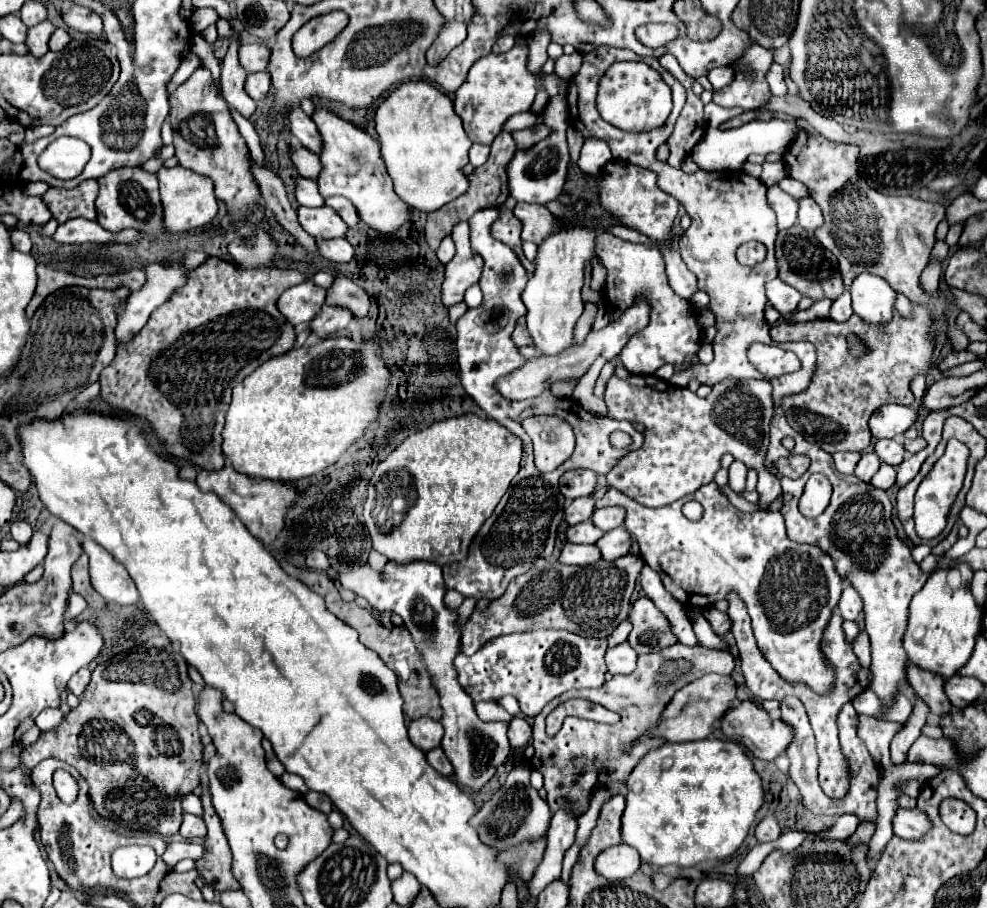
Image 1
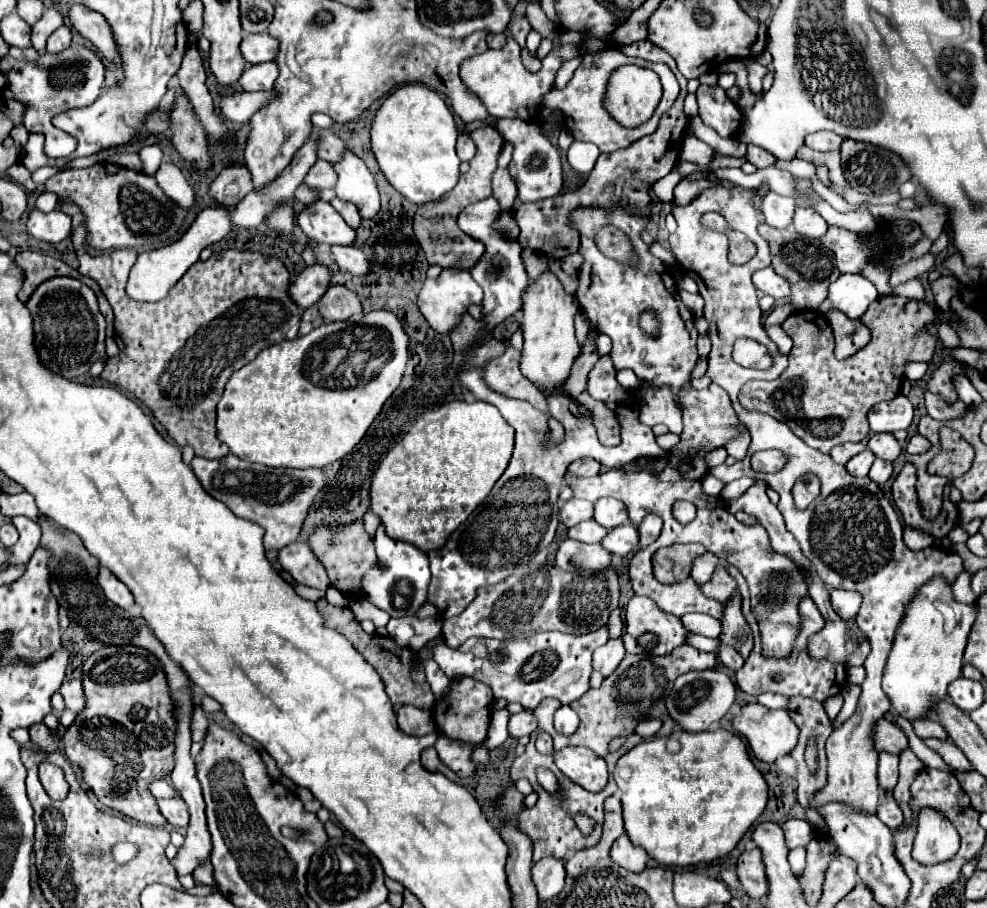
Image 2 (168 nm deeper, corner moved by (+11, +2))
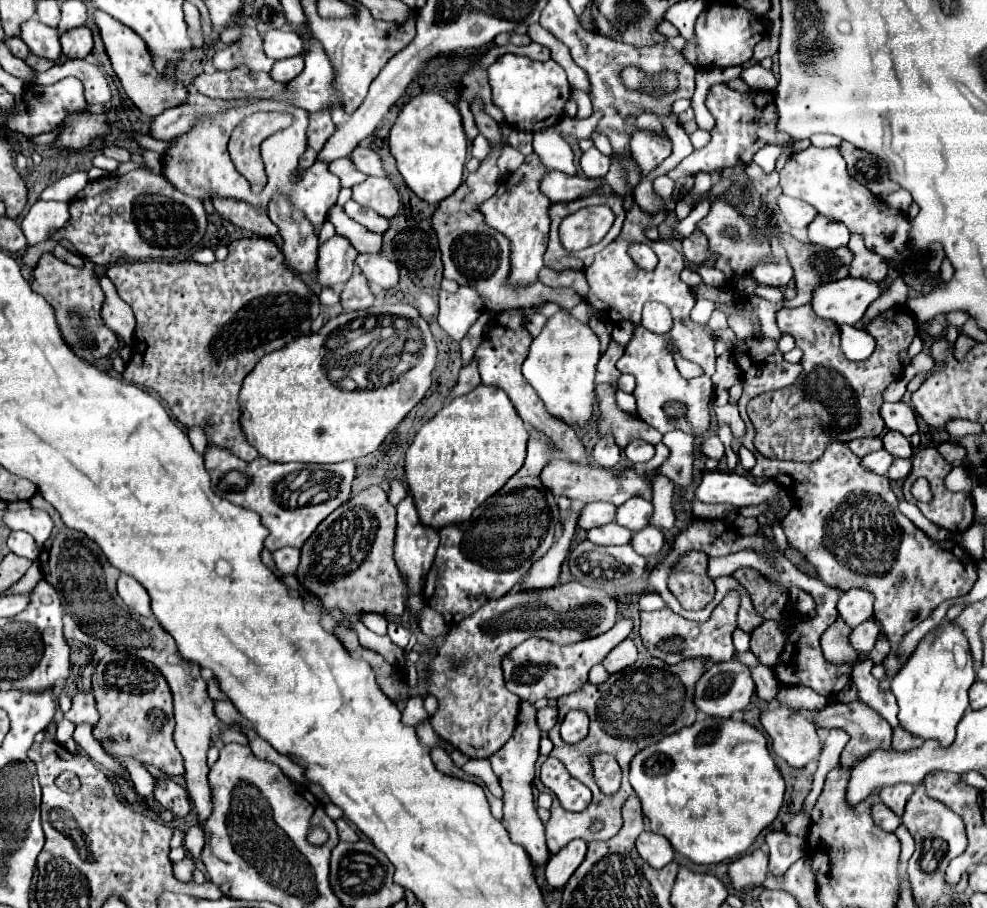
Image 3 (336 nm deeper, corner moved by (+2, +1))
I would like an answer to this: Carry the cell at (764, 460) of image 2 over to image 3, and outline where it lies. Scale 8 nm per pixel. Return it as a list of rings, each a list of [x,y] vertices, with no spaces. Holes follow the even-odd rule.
[[[809,304],[781,308],[777,312],[777,326],[783,334],[791,334],[795,346],[803,350],[803,374],[795,386],[759,394],[747,404],[749,420],[755,426],[755,448],[767,458],[815,462],[829,444],[829,434],[821,424],[827,424],[831,434],[843,442],[881,436],[885,432],[885,422],[879,414],[883,404],[881,394],[903,374],[903,364],[897,356],[917,334],[913,314],[911,318],[907,314],[893,314],[891,320],[887,316],[877,316],[871,322],[871,336],[877,340],[877,348],[863,362],[845,360],[839,346],[837,324],[819,318]]]

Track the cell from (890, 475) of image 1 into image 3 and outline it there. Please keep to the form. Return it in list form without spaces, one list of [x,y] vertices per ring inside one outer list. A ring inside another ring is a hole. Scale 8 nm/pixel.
[[[893,460],[887,476],[891,480],[903,480],[909,472],[911,472],[911,460]]]

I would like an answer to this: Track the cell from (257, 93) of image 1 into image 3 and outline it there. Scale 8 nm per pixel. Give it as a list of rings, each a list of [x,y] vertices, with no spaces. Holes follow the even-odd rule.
[[[293,56],[293,58],[277,60],[271,70],[271,76],[279,82],[289,82],[297,78],[301,72],[303,72],[303,56]]]

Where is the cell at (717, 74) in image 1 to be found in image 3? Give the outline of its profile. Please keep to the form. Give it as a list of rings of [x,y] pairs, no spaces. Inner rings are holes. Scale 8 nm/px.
[[[761,64],[745,68],[741,78],[749,84],[751,90],[775,90],[777,86],[777,79],[773,76],[773,72],[763,68]]]

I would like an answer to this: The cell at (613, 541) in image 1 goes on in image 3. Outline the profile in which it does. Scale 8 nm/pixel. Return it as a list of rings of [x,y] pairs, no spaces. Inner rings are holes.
[[[647,526],[645,530],[639,530],[633,534],[633,540],[631,540],[631,546],[635,548],[637,554],[649,558],[649,556],[657,556],[661,552],[665,544],[665,536],[663,532],[657,528],[657,526]]]

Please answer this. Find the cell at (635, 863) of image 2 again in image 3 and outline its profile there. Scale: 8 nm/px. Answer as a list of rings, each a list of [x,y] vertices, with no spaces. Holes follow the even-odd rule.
[[[643,832],[637,838],[637,850],[641,858],[653,868],[663,868],[675,858],[675,850],[671,844],[667,844],[667,838],[653,832]]]

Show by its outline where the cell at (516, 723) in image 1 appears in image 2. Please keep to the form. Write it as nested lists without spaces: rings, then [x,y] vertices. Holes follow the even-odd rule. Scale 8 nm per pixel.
[[[522,711],[510,717],[510,723],[508,723],[510,737],[520,739],[524,735],[530,735],[534,729],[536,729],[536,717],[532,711]]]

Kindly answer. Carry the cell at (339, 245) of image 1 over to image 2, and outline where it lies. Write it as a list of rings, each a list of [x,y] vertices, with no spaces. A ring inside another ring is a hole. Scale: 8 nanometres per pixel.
[[[332,245],[330,251],[342,271],[348,271],[352,275],[368,273],[368,259],[360,249],[356,249],[352,245]]]

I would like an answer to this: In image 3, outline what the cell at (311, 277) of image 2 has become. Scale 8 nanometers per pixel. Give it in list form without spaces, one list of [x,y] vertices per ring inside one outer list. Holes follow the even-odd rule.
[[[335,234],[327,242],[319,246],[319,260],[317,260],[317,280],[321,286],[339,286],[345,284],[355,268],[355,258],[359,252],[347,242],[347,238],[341,238]]]

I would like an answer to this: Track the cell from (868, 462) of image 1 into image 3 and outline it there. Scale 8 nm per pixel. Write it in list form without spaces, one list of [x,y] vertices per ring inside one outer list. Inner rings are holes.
[[[887,450],[871,452],[871,454],[867,454],[865,458],[861,458],[861,464],[863,464],[867,470],[875,472],[875,474],[887,474],[891,462],[893,462],[893,456],[887,454]]]

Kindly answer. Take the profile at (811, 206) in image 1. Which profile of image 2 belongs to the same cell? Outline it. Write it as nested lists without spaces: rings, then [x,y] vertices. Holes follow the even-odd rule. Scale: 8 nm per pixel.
[[[802,207],[796,209],[792,225],[800,235],[814,237],[814,239],[822,237],[822,233],[826,233],[826,227],[828,227],[826,221],[814,209],[802,209]]]

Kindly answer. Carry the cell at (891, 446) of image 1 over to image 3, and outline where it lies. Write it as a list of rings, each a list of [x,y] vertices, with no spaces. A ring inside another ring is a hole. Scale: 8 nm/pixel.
[[[889,430],[887,434],[883,434],[883,446],[895,458],[911,458],[913,456],[913,448],[911,448],[909,440],[899,432],[891,432]]]

